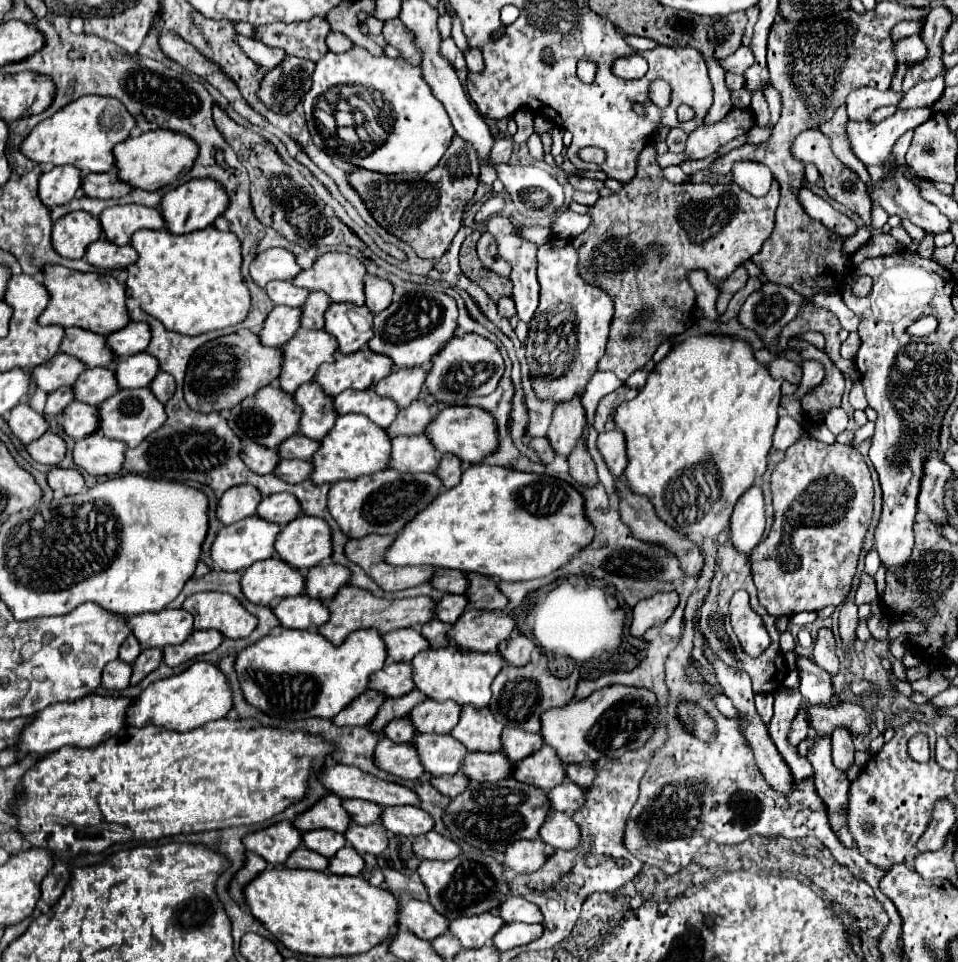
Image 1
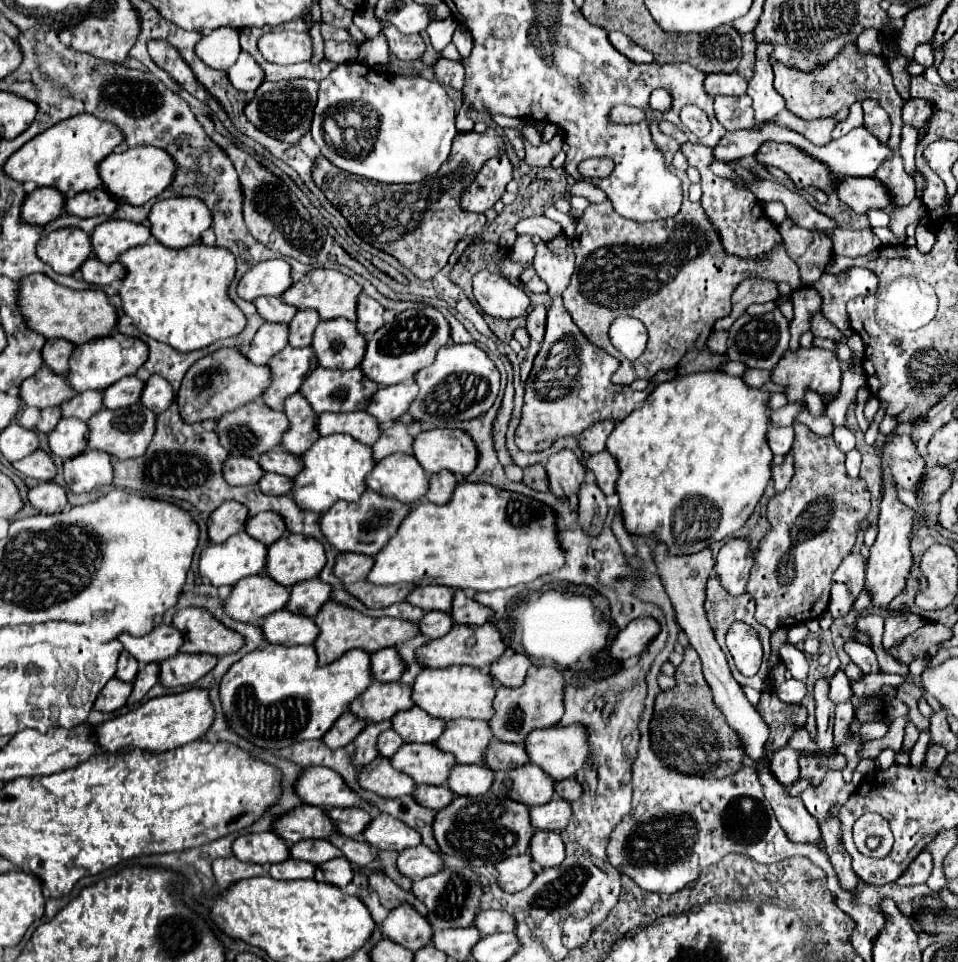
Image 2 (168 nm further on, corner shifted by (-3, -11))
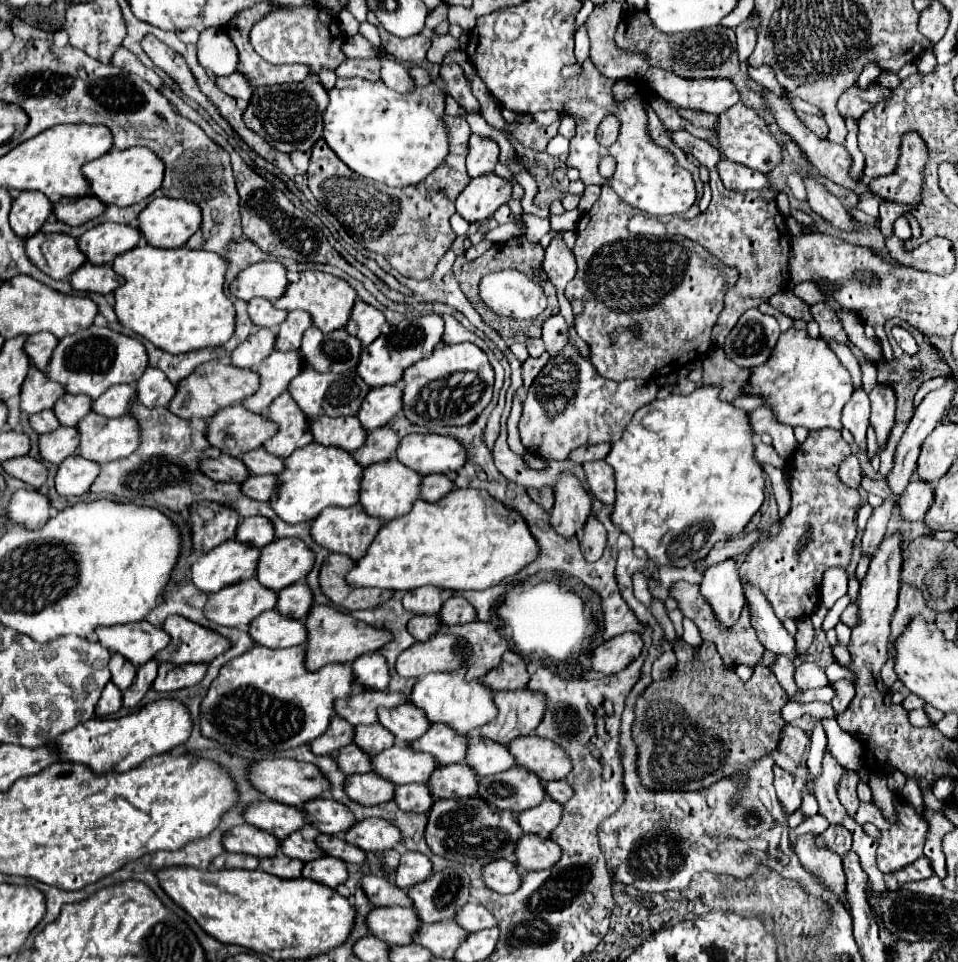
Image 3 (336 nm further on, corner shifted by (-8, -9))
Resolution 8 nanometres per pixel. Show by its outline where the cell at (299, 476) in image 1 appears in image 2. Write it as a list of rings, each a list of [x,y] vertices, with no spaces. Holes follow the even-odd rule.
[[[264,473],[264,477],[260,479],[260,489],[266,495],[290,495],[292,483],[294,483],[294,479],[290,479],[290,477],[276,475],[276,473]]]

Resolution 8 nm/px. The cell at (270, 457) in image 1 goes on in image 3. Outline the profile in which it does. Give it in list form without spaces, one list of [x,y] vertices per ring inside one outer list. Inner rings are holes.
[[[219,455],[217,459],[201,457],[201,471],[213,481],[243,483],[249,477],[249,469],[245,467],[245,463],[229,455]]]

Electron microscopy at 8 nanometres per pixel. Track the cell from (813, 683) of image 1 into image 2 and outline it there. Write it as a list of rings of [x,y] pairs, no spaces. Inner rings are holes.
[[[782,645],[780,657],[782,657],[782,663],[792,673],[794,679],[808,683],[808,659],[800,649],[796,649],[794,645]]]

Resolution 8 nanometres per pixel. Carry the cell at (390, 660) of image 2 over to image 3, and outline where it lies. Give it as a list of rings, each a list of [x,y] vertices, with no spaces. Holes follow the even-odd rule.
[[[379,653],[357,657],[357,661],[353,661],[351,667],[355,675],[355,685],[363,685],[367,689],[387,689],[389,669],[385,657],[381,657]]]

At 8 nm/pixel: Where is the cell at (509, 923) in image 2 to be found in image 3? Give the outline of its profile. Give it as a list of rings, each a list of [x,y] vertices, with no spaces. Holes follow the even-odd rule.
[[[471,903],[465,905],[465,909],[461,909],[461,913],[457,913],[455,923],[461,925],[465,931],[481,931],[487,927],[497,927],[495,917],[479,903]]]

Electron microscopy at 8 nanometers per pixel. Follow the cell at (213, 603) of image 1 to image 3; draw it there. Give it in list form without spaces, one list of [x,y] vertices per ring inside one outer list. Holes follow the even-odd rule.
[[[169,617],[163,623],[163,629],[169,633],[171,641],[161,653],[153,657],[157,663],[211,663],[217,655],[231,647],[229,639],[223,635],[197,623],[189,623],[185,617]]]

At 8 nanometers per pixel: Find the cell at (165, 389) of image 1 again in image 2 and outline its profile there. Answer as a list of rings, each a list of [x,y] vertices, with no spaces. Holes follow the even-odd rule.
[[[152,375],[146,381],[146,387],[142,391],[142,403],[154,411],[156,415],[164,413],[174,401],[174,391],[168,381],[164,381],[160,375]]]

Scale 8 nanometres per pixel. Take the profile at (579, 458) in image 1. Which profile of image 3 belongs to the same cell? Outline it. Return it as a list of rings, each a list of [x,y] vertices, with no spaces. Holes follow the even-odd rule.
[[[591,515],[583,529],[583,535],[581,535],[581,553],[583,553],[585,561],[589,561],[589,563],[597,561],[603,555],[605,543],[607,543],[605,527],[597,521],[597,517]]]

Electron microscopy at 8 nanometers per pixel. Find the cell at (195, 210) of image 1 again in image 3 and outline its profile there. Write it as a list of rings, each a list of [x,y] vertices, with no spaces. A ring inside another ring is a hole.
[[[159,197],[139,213],[139,231],[151,247],[177,249],[199,231],[201,209],[183,199]]]

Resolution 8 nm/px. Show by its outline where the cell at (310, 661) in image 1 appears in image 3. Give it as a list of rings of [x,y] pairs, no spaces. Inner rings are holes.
[[[255,645],[225,663],[201,701],[201,735],[219,745],[235,745],[245,751],[277,753],[311,743],[325,733],[333,701],[349,697],[353,671],[349,663],[331,663],[319,671],[305,669],[305,647],[269,649]]]

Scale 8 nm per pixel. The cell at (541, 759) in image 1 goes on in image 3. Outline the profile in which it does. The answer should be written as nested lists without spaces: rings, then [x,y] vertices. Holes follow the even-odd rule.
[[[515,765],[497,775],[481,777],[477,795],[495,809],[513,809],[513,813],[521,813],[539,805],[547,793],[533,773],[521,767],[517,769]]]

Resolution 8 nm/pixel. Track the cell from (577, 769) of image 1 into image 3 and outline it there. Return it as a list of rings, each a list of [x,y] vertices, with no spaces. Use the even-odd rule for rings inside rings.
[[[561,779],[561,781],[551,781],[551,783],[545,783],[545,793],[553,799],[553,801],[557,801],[557,803],[565,803],[565,801],[569,801],[569,797],[573,795],[573,789],[569,787],[569,785],[565,785],[565,781]]]

